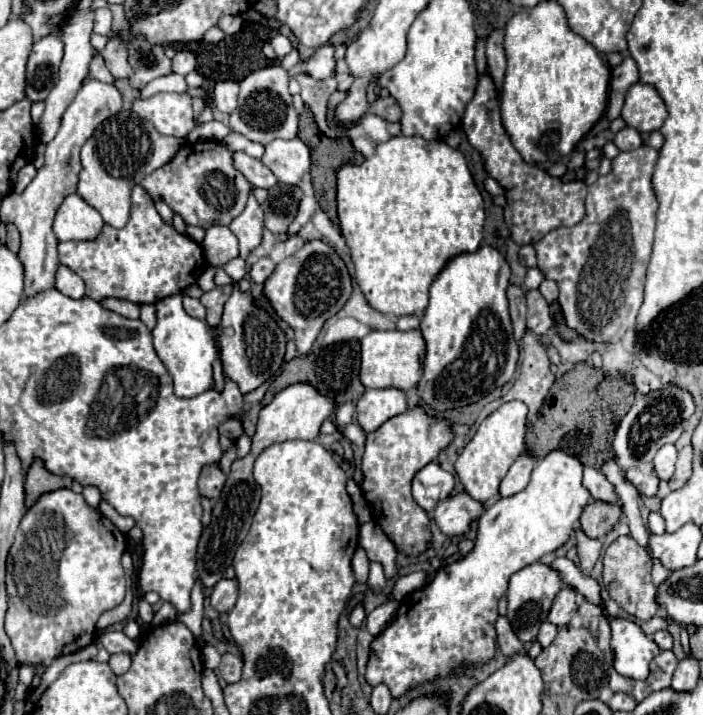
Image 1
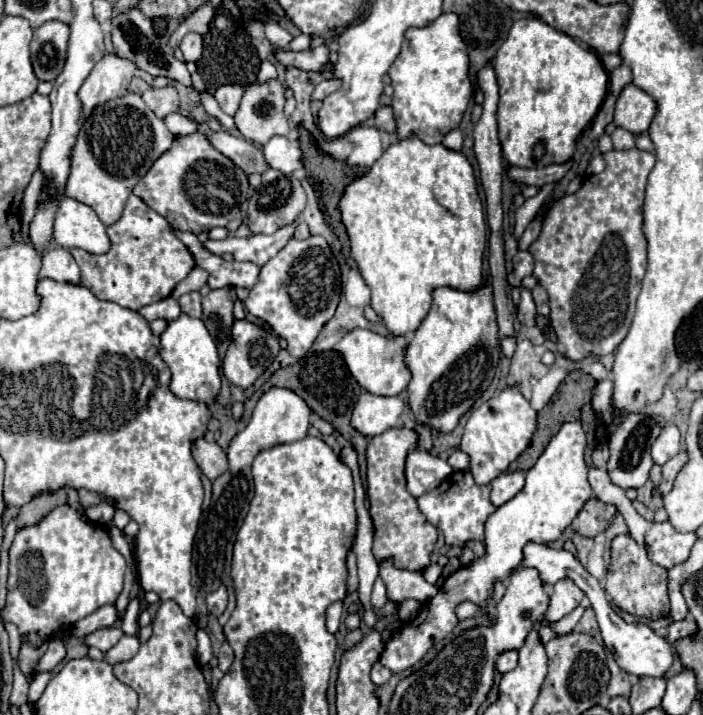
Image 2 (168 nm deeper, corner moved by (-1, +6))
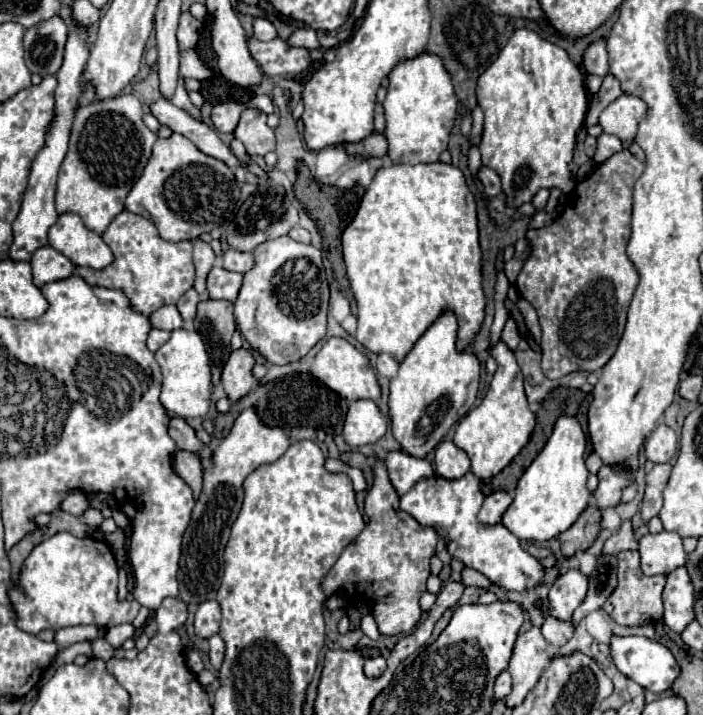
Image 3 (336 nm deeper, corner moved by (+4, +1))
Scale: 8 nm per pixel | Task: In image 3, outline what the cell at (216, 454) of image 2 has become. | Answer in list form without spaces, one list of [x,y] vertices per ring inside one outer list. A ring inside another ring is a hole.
[[[171,417],[169,419],[169,435],[173,437],[173,441],[177,443],[177,449],[185,449],[185,451],[193,451],[199,457],[209,457],[211,449],[207,445],[203,445],[197,437],[195,431],[185,423],[185,419],[181,417]]]

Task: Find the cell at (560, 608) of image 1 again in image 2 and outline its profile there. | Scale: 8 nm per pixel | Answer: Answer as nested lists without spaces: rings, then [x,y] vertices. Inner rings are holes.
[[[560,580],[554,584],[554,592],[550,596],[550,606],[546,610],[546,620],[560,620],[562,616],[570,614],[580,600],[584,598],[584,592],[572,582],[572,580]]]

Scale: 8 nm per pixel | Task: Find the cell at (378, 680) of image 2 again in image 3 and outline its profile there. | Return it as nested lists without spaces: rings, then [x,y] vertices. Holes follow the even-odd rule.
[[[375,657],[375,659],[365,661],[365,675],[367,677],[381,677],[385,669],[387,669],[387,663],[383,657]]]

